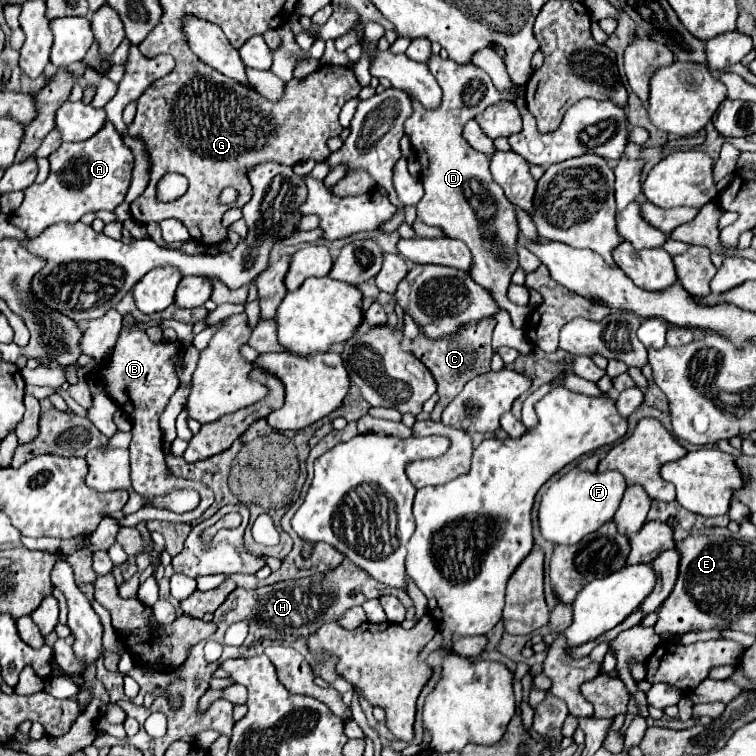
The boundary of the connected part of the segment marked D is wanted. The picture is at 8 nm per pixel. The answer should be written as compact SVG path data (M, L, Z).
M432 54L428 66L444 92L442 104L438 110L426 112L424 108L420 108L420 104L414 102L414 112L404 124L406 134L410 136L416 156L422 164L420 176L424 184L424 198L416 206L418 218L428 226L440 226L446 236L458 238L468 244L472 252L472 280L490 290L496 304L510 312L516 328L526 328L530 308L520 308L506 298L510 278L518 268L518 224L514 216L514 206L504 196L504 190L494 182L488 170L488 156L476 152L462 138L464 124L484 112L486 106L504 98L514 100L518 96L499 92L494 88L490 76L474 64L456 64L450 58L442 60L438 54Z

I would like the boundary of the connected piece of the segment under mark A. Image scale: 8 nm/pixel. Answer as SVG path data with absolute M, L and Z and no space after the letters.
M104 122L100 132L76 144L62 144L50 154L50 176L42 184L32 184L24 190L24 202L8 220L18 226L28 238L42 234L58 222L78 222L86 212L114 210L124 202L134 164L132 150L124 144L122 134L112 122Z

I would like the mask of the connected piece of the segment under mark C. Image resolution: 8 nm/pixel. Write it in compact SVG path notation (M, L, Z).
M484 318L476 322L468 322L460 326L452 336L442 336L440 340L428 340L424 332L420 332L412 342L410 342L410 352L420 358L420 362L434 374L434 380L438 384L438 404L432 410L430 418L434 422L440 420L442 410L462 392L464 384L480 374L486 374L490 370L490 360L492 360L492 330L496 326L496 318Z

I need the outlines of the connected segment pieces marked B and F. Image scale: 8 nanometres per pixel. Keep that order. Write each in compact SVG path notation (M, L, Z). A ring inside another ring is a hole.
M124 332L120 334L112 356L98 366L96 380L104 388L104 392L128 414L132 422L132 444L130 444L130 466L132 466L132 488L142 498L166 496L172 490L196 490L200 494L200 502L188 514L174 514L164 508L156 508L146 502L138 512L126 516L120 526L136 526L140 520L168 520L168 522L190 522L202 516L202 512L214 502L214 494L202 482L182 480L172 474L166 474L166 462L162 454L162 430L158 426L160 414L166 410L172 394L178 390L178 378L174 374L174 358L180 352L180 342L152 342L146 332Z
M572 468L542 496L538 508L538 526L542 536L552 544L564 546L580 542L584 536L596 532L596 528L614 518L624 490L626 482L620 472L582 472Z

